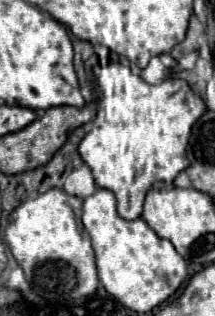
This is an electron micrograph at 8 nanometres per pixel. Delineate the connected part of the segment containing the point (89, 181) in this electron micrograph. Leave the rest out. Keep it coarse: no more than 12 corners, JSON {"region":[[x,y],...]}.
{"region":[[86,164],[70,172],[64,192],[88,198],[96,192]]}

